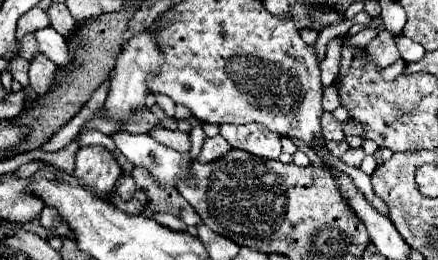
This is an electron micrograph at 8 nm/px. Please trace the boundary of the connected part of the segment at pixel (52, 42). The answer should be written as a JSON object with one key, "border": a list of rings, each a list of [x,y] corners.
{"border":[[[47,27],[47,29],[43,29],[43,31],[37,31],[35,37],[37,37],[39,47],[41,47],[41,53],[43,53],[45,57],[49,57],[49,59],[51,59],[53,63],[57,63],[59,67],[69,67],[69,65],[71,65],[73,55],[69,53],[65,39],[63,39],[53,27]]]}

